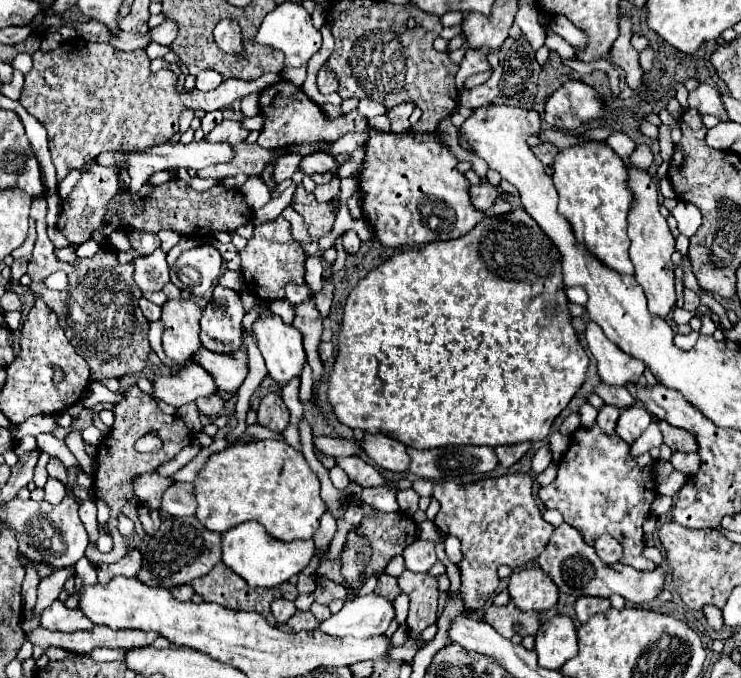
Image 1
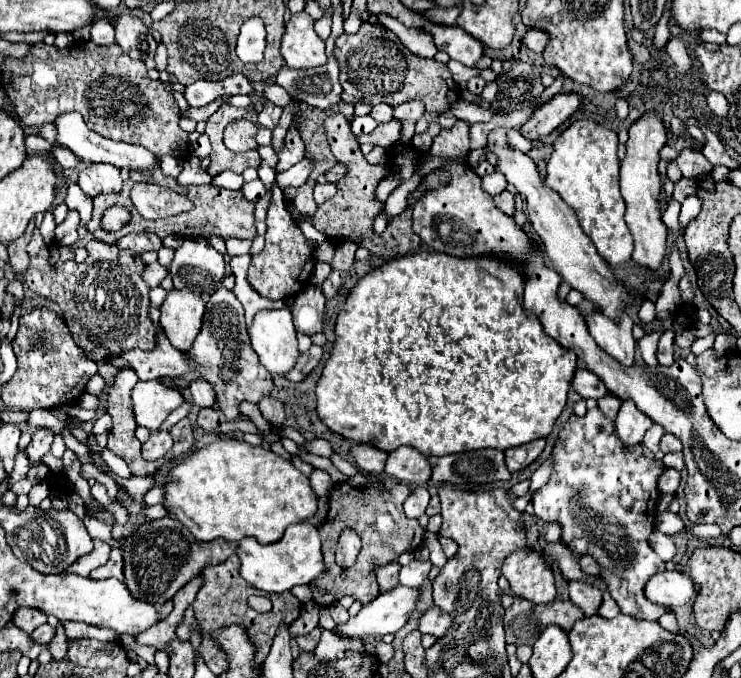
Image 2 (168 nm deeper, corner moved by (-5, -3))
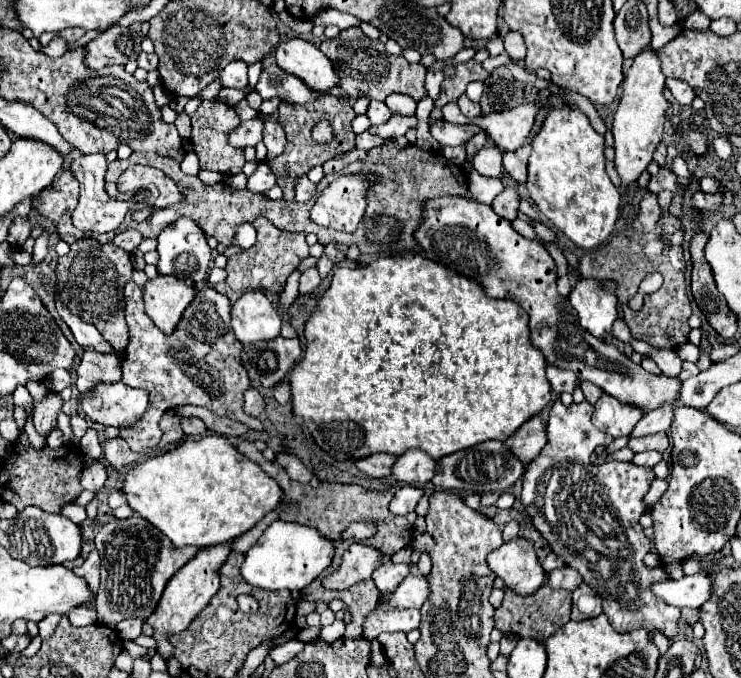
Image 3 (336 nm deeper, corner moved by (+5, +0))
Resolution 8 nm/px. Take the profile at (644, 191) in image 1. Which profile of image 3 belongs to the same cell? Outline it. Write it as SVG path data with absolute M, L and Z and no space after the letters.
M645 49L641 51L629 69L627 79L621 85L621 101L619 109L613 117L613 135L615 135L615 169L621 179L621 191L631 193L637 185L639 175L647 169L653 159L653 151L661 141L663 123L665 123L665 109L667 99L663 97L665 89L665 75L659 65L659 57L655 51Z

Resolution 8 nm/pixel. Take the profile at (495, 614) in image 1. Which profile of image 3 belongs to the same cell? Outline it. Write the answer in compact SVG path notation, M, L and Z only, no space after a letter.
M543 585L537 593L529 597L521 597L511 589L505 589L503 605L495 609L495 629L499 629L505 635L517 635L517 637L533 637L537 641L545 641L549 635L553 635L559 627L563 627L569 621L571 615L571 593L565 589L551 589Z

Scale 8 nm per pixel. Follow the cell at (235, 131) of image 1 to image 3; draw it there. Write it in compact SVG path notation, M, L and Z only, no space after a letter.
M259 117L251 119L251 121L241 121L231 133L229 133L229 143L233 143L233 147L237 149L245 149L245 147L255 147L261 141L261 133L263 133L263 121Z

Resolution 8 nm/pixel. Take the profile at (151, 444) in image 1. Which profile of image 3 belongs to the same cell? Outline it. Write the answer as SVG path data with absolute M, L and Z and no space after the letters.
M129 281L125 283L125 319L129 325L129 345L125 349L125 361L121 363L121 381L129 387L147 389L151 395L149 411L133 427L121 429L121 437L135 453L155 449L161 441L159 419L163 411L173 407L171 395L185 395L183 405L201 405L253 431L265 431L265 425L257 417L245 415L243 411L243 393L253 387L253 381L245 367L241 367L241 343L233 335L229 297L217 293L213 287L205 287L195 295L175 333L169 337L147 317L141 287Z

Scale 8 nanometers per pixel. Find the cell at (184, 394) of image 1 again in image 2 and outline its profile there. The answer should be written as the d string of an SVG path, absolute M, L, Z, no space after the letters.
M159 380L137 382L131 392L133 414L137 426L147 430L159 430L161 422L183 402L183 394L179 390L169 390Z

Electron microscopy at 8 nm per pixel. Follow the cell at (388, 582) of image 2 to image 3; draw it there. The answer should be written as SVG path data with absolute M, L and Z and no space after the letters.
M351 543L343 553L343 559L337 571L323 577L323 587L325 589L349 589L357 581L371 579L373 571L383 561L389 561L389 555L383 555L375 547Z

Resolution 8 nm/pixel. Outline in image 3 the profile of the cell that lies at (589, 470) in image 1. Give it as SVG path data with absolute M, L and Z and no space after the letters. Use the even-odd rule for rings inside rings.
M561 401L553 403L549 423L547 423L547 445L525 469L521 503L525 505L525 511L531 515L535 529L547 539L553 553L557 553L569 567L579 571L585 583L601 595L601 599L605 601L603 613L609 617L609 623L613 625L615 631L625 633L637 627L645 627L649 633L655 629L661 629L667 637L675 637L679 609L667 605L665 601L657 599L649 591L651 583L659 579L667 579L667 575L661 567L649 569L643 563L643 557L651 549L651 541L643 533L639 517L643 513L643 497L649 491L649 485L655 479L655 473L649 467L637 467L633 463L623 463L623 461L605 461L603 465L591 463L589 457L595 445L599 445L599 441L607 441L603 439L605 433L593 427L591 415L593 415L593 405L589 405L587 401L579 405L573 403L569 407L565 407ZM573 515L577 515L587 525L585 537L581 537L579 531L575 529L571 521Z

